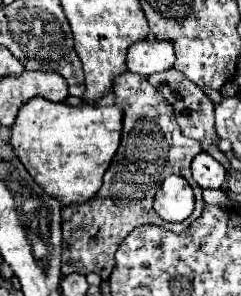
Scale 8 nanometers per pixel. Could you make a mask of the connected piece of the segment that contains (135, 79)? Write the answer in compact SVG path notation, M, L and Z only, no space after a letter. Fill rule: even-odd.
M130 71L116 79L114 95L116 105L124 115L122 141L108 171L104 173L104 185L100 187L100 191L82 205L62 207L62 275L76 271L82 275L98 273L102 279L108 279L114 267L116 247L130 231L140 225L158 225L170 231L184 231L202 215L204 209L202 189L194 183L190 173L190 163L198 153L202 153L202 145L196 139L188 139L180 133L172 105L168 105L164 95L156 91L156 87L148 83L148 79ZM172 173L184 177L196 195L196 207L192 215L182 223L166 223L152 209L154 193Z

